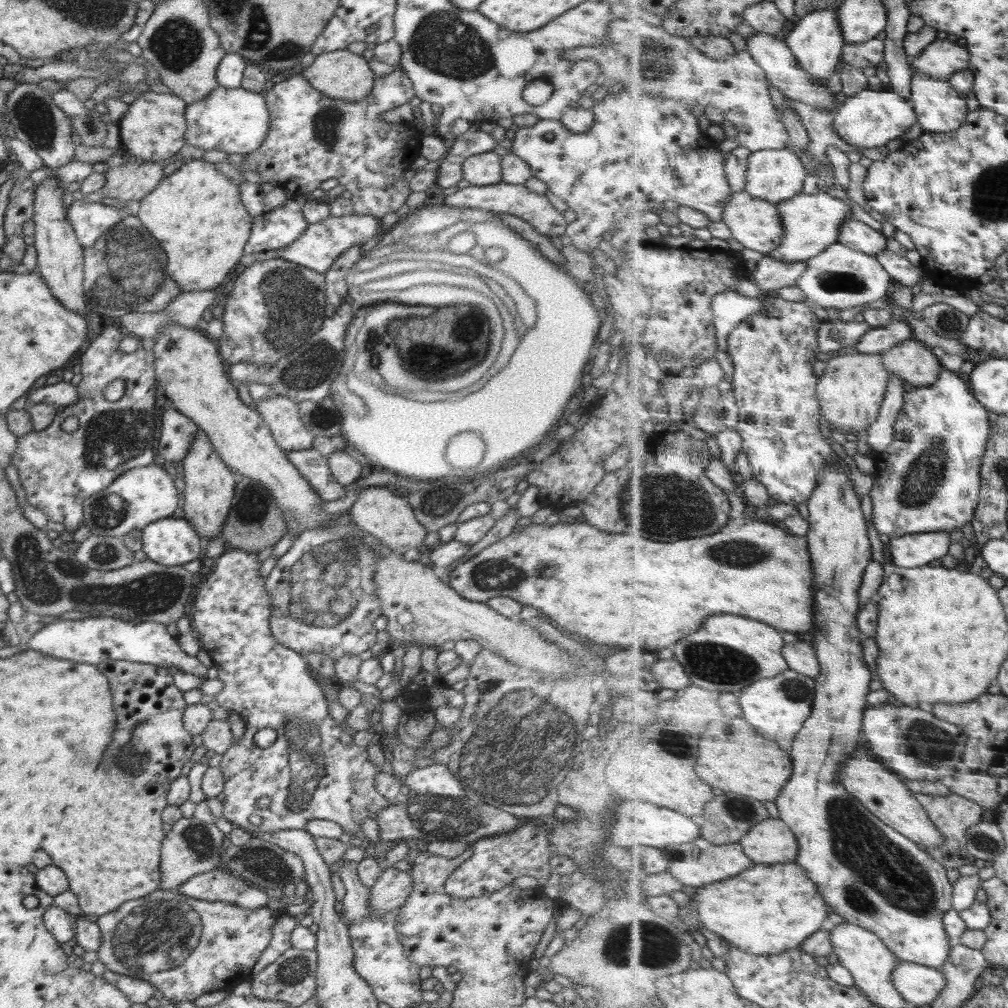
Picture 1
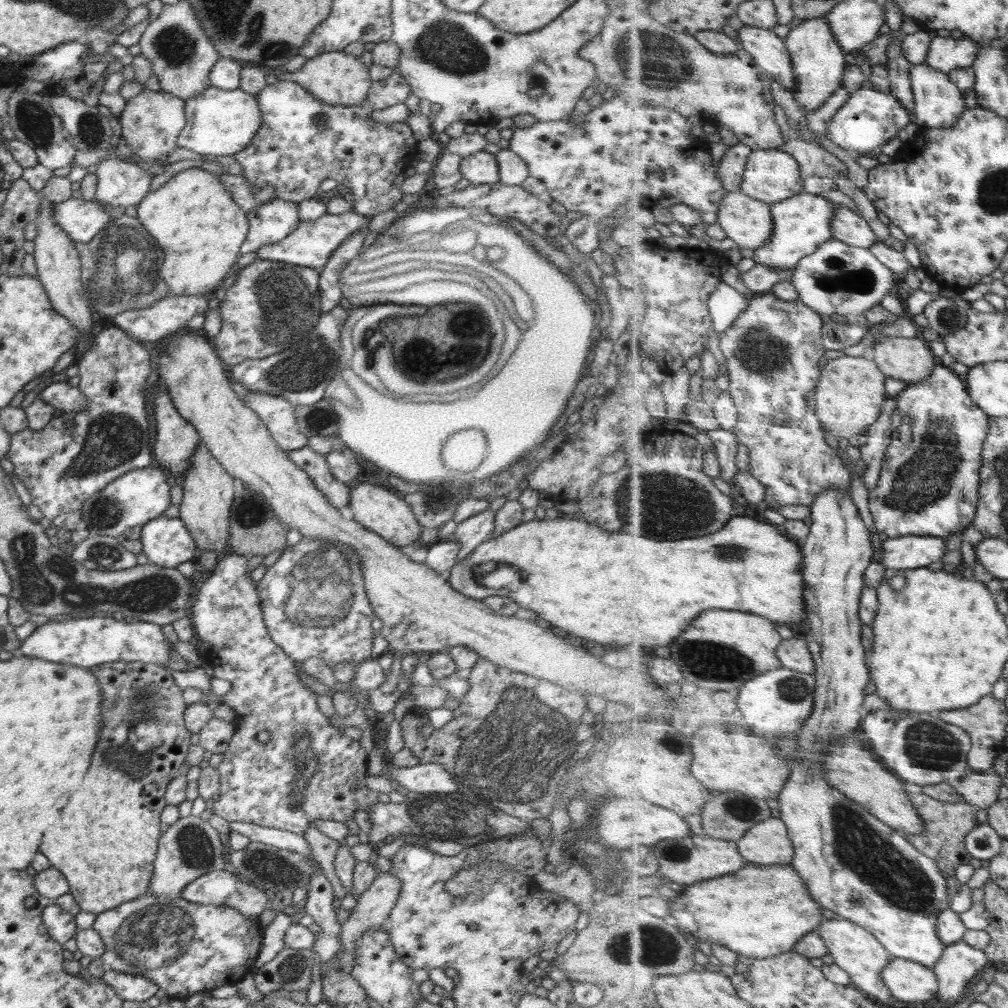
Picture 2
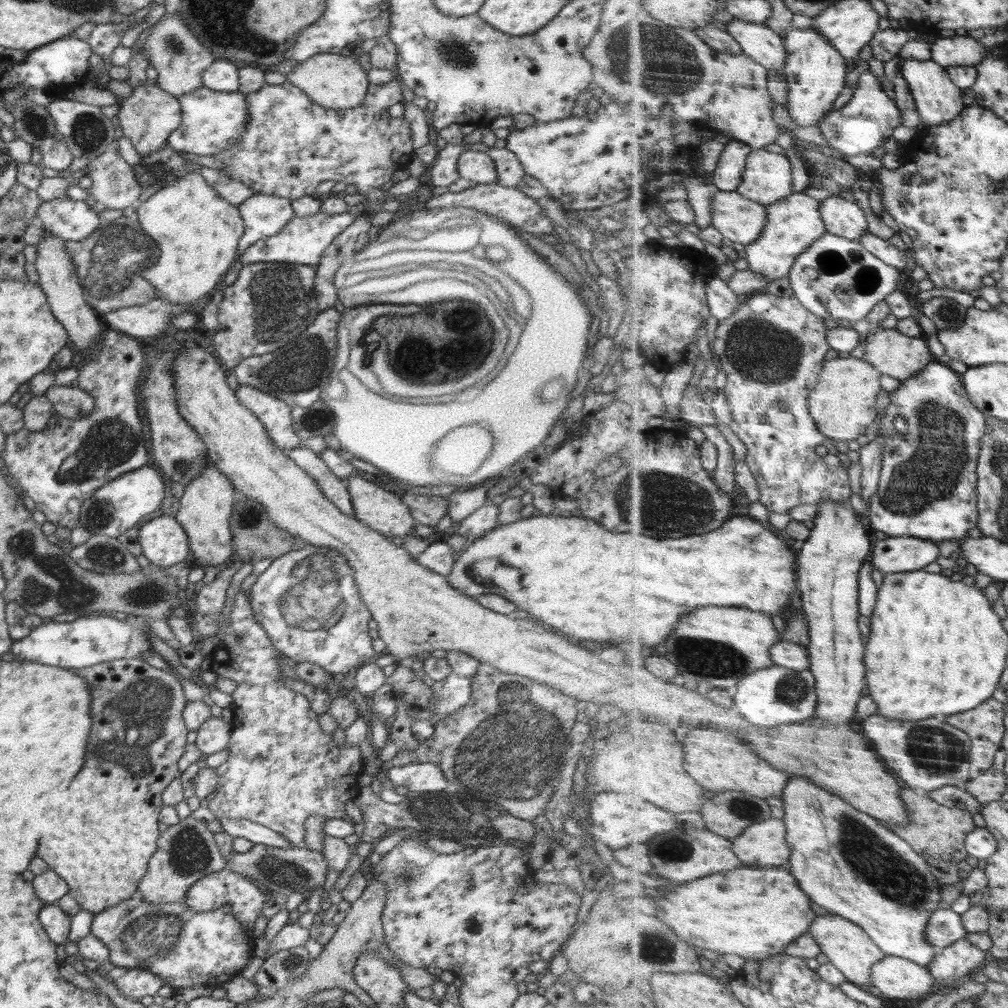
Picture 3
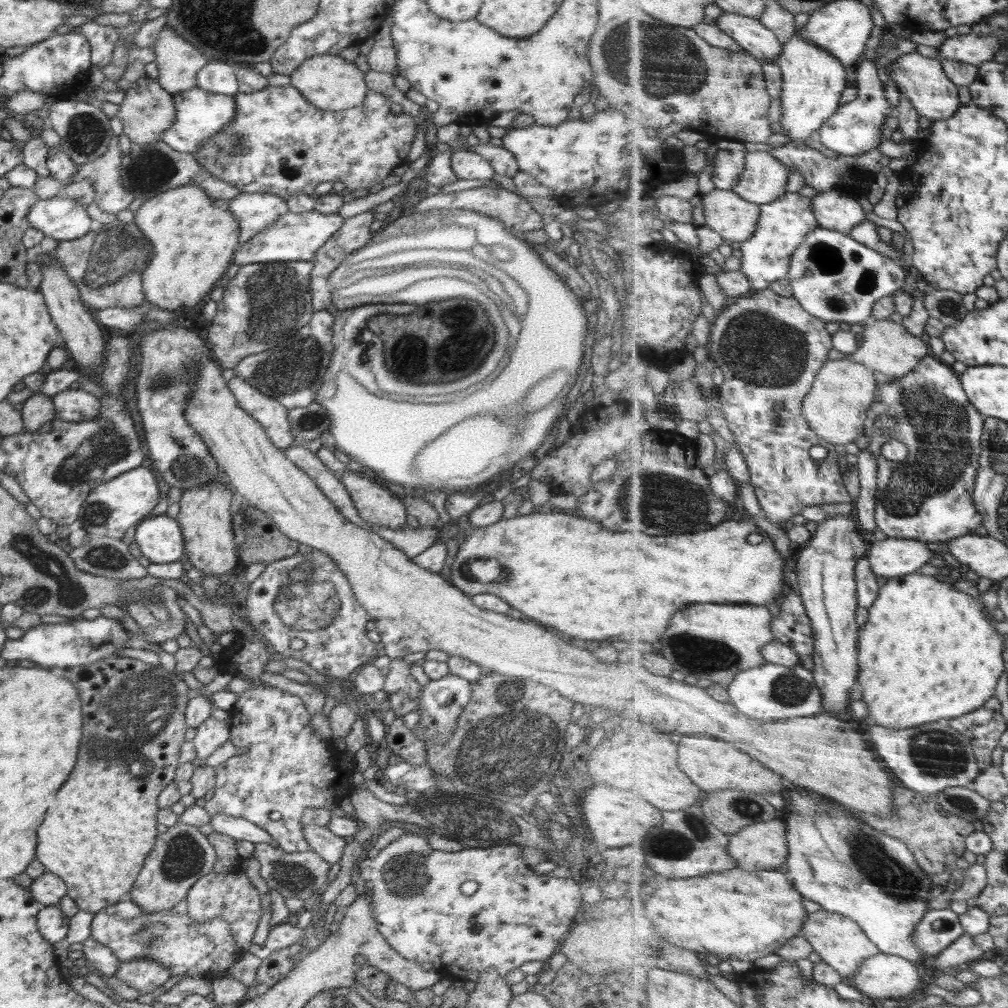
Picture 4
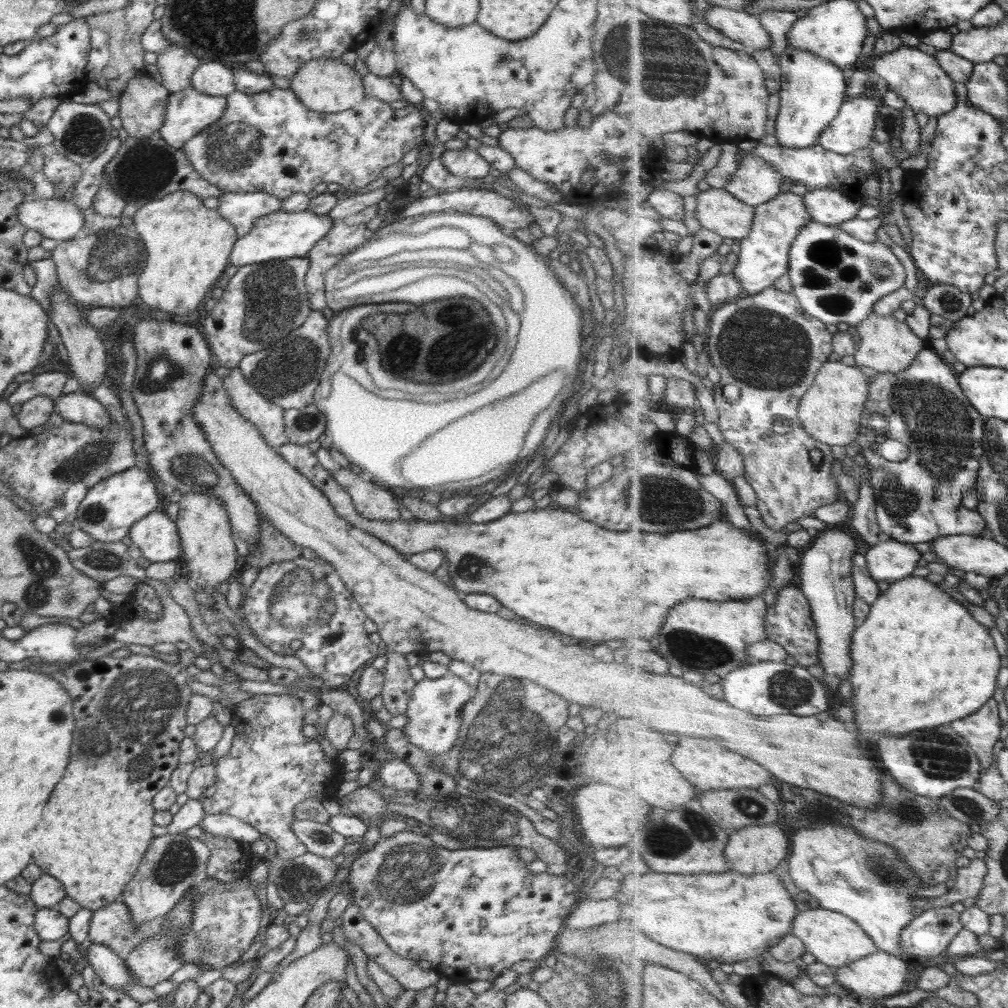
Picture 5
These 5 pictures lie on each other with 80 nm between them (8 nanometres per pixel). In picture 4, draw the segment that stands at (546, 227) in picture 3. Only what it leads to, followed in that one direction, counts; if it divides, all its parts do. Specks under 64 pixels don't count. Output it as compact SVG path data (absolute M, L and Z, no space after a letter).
M484 184L482 187L458 191L458 198L456 198L456 194L442 194L442 196L434 194L430 198L422 198L418 202L418 206L414 208L414 212L428 212L428 210L434 210L434 208L448 208L450 212L456 212L456 208L464 211L472 210L472 212L478 212L478 214L484 214L484 216L490 216L490 218L498 218L506 227L506 232L512 236L534 230L544 230L542 215L533 209L523 197L507 191L501 186L495 187L492 185L486 187L486 184Z

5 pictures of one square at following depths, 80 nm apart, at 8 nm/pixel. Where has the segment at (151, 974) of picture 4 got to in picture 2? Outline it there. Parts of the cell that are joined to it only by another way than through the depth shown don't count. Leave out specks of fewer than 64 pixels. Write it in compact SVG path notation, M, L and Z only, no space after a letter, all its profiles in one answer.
M109 968L104 972L102 979L124 1001L144 1002L148 998L152 998L159 990L152 980L148 980L144 976L124 974L124 972L114 971Z

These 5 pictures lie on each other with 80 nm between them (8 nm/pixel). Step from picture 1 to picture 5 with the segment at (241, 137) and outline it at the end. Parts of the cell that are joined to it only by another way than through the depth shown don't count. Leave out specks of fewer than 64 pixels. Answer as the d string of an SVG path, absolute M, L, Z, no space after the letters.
M191 87L174 92L168 97L164 124L157 133L170 146L181 150L187 140L222 116L226 103L226 97L204 95Z

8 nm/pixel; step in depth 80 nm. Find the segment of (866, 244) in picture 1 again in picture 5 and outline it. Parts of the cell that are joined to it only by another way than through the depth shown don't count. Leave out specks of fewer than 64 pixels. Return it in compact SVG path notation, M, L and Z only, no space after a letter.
M831 188L809 189L803 197L814 220L839 227L856 218L866 204L864 201L852 200L843 192Z

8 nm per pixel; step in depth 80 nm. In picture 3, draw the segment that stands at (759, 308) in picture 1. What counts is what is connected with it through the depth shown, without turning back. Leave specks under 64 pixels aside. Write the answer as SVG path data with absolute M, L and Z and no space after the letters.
M718 276L712 277L707 286L708 304L711 306L711 314L720 322L728 320L739 310L746 296L734 292L730 285Z

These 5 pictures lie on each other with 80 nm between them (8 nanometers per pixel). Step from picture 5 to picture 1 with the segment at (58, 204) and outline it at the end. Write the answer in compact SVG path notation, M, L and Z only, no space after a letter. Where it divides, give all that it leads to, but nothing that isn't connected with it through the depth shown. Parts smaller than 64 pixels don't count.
M74 199L67 207L67 221L83 247L91 247L104 232L110 231L123 219L119 205L110 202L88 202Z

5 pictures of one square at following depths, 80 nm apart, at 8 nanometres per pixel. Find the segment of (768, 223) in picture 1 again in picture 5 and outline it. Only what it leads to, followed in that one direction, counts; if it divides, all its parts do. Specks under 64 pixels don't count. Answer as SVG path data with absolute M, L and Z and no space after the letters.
M718 187L702 191L697 198L696 218L703 228L740 241L752 234L756 206L740 200L729 190Z

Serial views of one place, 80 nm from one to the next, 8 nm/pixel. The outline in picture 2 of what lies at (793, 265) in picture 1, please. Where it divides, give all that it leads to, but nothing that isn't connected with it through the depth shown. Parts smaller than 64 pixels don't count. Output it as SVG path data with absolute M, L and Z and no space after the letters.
M758 264L754 270L746 272L742 278L750 286L752 295L767 294L772 291L774 284L780 284L784 280L792 281L795 268L772 268L767 264Z

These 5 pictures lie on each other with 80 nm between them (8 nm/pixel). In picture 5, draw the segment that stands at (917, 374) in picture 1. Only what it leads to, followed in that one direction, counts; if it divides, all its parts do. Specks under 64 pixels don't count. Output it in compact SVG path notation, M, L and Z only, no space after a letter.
M876 312L857 325L857 337L859 350L854 354L856 363L869 366L879 373L905 371L916 362L918 355L922 354L926 347L930 347L929 341L920 338L906 321L900 322L894 315Z

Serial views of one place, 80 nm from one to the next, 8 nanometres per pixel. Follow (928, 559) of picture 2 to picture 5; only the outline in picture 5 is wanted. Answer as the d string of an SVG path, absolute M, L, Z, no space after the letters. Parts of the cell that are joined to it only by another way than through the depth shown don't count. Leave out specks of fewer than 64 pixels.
M891 538L871 547L867 552L868 569L880 584L883 581L894 583L914 574L922 554L912 543Z

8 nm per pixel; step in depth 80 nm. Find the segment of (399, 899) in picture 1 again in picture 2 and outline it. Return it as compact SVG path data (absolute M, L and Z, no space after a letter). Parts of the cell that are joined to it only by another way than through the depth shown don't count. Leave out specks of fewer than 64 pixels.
M389 872L378 873L376 878L372 881L372 884L358 897L358 904L354 908L354 912L350 914L348 921L343 922L342 930L340 930L340 943L342 943L342 954L338 956L338 960L335 960L337 964L340 964L340 969L344 973L351 973L354 962L354 949L356 949L356 941L358 938L364 936L364 933L368 933L370 928L382 927L382 924L386 924L390 912L396 906L396 900L398 900L399 892L401 891L401 882L392 876Z

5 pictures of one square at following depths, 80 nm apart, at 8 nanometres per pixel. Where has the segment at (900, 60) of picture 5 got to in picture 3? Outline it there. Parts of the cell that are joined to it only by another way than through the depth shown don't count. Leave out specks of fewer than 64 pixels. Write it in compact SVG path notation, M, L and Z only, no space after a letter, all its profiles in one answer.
M904 59L903 75L910 82L910 89L914 93L914 99L916 99L921 114L920 117L929 127L951 123L966 110L964 90L955 84L947 69L934 59Z

